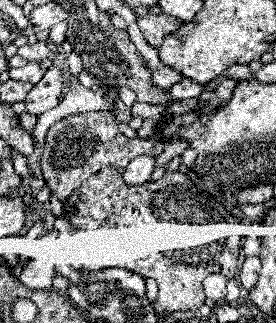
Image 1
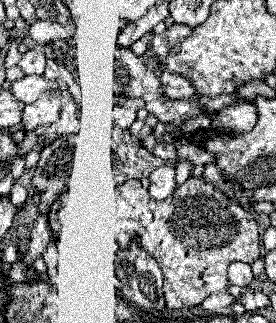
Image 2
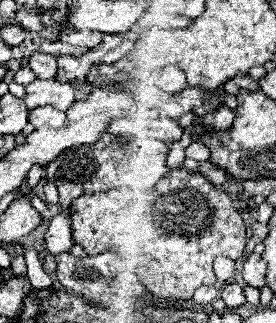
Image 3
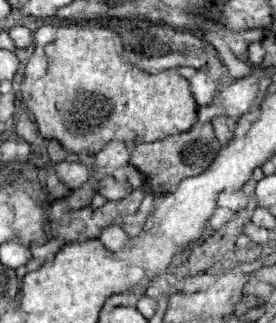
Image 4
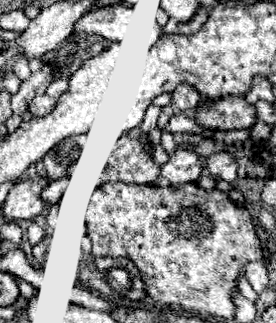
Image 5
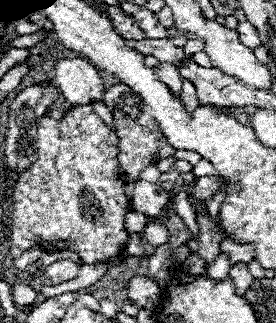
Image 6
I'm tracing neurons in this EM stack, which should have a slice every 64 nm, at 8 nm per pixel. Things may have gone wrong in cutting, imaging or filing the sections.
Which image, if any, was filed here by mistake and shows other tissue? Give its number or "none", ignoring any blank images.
none

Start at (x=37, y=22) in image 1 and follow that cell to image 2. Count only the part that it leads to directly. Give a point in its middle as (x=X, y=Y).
(x=41, y=32)

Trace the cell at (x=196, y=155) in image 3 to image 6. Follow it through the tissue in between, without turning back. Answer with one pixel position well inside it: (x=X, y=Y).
(x=155, y=234)

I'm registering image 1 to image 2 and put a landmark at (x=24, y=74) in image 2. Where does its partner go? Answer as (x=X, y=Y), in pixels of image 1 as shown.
(x=31, y=60)

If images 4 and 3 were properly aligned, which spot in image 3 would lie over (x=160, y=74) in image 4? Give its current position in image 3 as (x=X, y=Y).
(x=103, y=252)

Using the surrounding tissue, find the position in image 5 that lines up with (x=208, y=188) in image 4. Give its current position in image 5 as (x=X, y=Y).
(x=60, y=119)

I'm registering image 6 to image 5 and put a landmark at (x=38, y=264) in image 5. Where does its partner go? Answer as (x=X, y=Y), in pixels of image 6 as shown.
(x=15, y=99)

